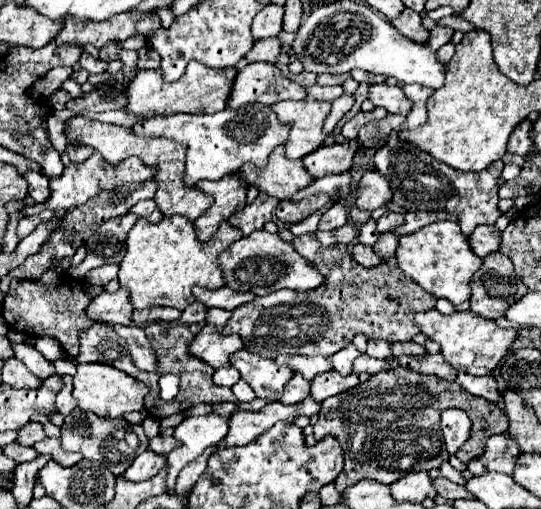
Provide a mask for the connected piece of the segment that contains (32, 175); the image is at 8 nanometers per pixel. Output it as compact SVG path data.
M26 172L24 178L28 180L30 196L36 202L42 202L42 200L46 200L46 196L50 196L50 188L48 188L48 178L46 176L42 176L38 172Z

